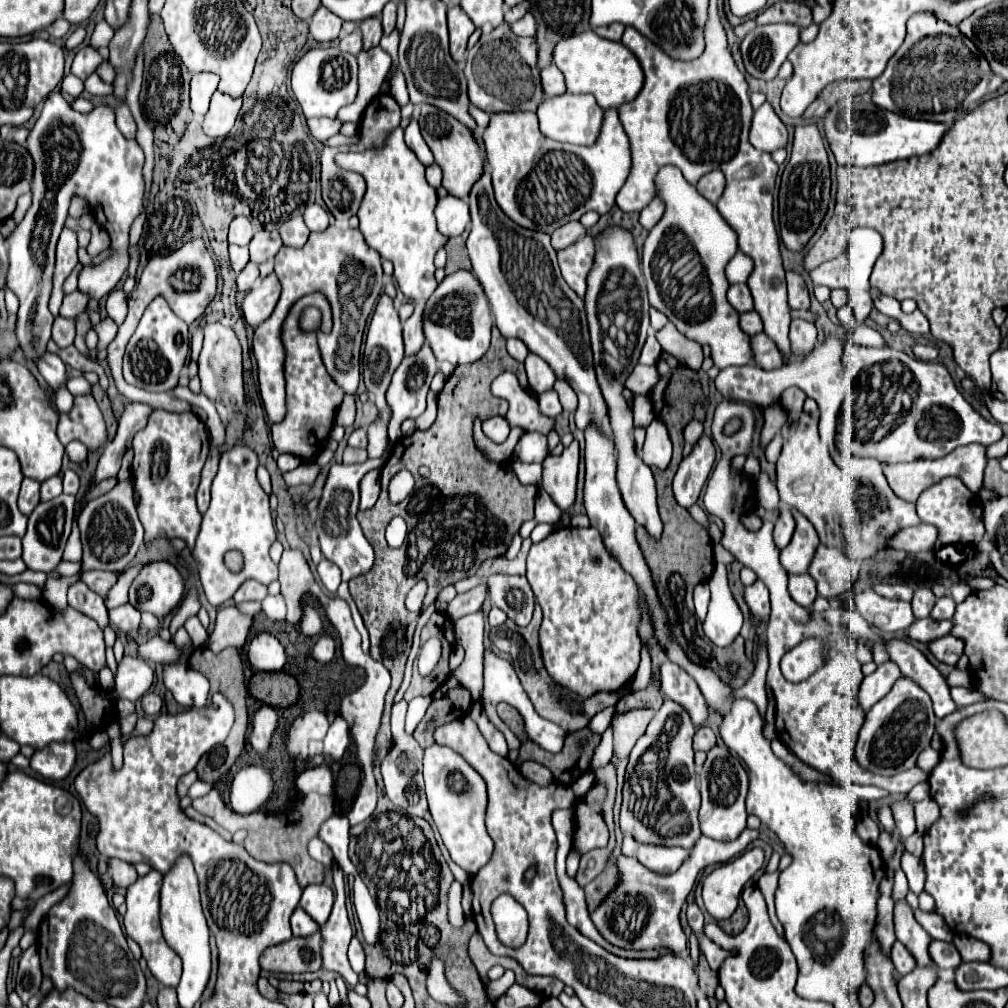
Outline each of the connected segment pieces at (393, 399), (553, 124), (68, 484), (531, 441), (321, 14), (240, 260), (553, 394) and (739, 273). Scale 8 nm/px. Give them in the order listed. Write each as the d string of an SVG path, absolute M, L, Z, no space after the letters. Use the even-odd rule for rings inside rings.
M423 343L421 351L415 353L415 355L405 357L403 363L399 365L399 369L395 371L393 381L391 381L389 389L387 389L387 403L393 409L393 415L391 415L391 421L389 421L389 439L391 441L397 441L401 437L403 419L407 419L407 417L417 419L425 411L425 407L427 407L425 397L427 397L427 391L429 391L429 383L431 383L433 375L437 373L437 369L439 369L437 359L431 353L431 347L427 347L427 343Z
M563 93L559 97L547 97L539 109L539 127L541 133L553 141L559 143L571 143L571 145L585 145L589 147L595 143L599 137L601 125L603 125L603 109L595 103L593 95L573 95L573 93Z
M67 469L63 475L63 491L69 495L77 495L79 489L79 475L73 469Z
M527 431L521 435L519 443L515 445L513 455L521 463L541 463L549 453L547 453L547 437L537 431Z
M319 7L311 19L309 31L315 41L333 41L339 37L343 21L325 7Z
M229 245L229 257L231 257L231 269L239 273L249 263L249 249L239 245Z
M551 389L551 391L545 391L543 395L539 395L539 407L543 409L543 413L547 417L557 417L561 413L561 403L559 403L557 391Z
M737 251L735 257L727 265L727 271L725 271L729 283L731 285L735 285L735 283L747 283L747 275L751 275L751 267L753 267L751 257L747 257L741 251Z

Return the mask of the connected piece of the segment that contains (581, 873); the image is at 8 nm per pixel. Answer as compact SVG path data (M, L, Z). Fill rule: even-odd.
M593 849L593 851L585 853L581 859L581 867L577 871L577 883L581 887L585 887L597 875L601 875L605 871L605 867L609 865L609 855L611 855L609 849Z

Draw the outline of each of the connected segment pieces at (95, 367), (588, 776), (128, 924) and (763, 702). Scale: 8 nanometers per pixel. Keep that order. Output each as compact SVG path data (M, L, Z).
M51 339L47 345L47 350L52 353L58 354L63 362L66 365L70 365L73 368L76 368L78 370L84 372L96 372L99 377L100 386L106 391L109 386L109 380L108 377L105 374L105 371L101 365L99 365L97 362L91 360L90 358L87 358L83 356L74 345L69 346L65 349L60 349L55 342Z
M589 769L587 773L583 773L571 787L573 787L573 791L575 791L575 799L579 799L579 797L583 797L585 793L587 793L587 789L593 785L593 769Z
M149 871L145 877L139 877L129 889L127 889L127 913L123 917L123 925L127 935L139 943L143 957L147 961L149 971L155 975L155 979L163 985L177 987L179 977L181 977L181 959L179 955L167 945L163 939L161 931L161 921L159 921L159 887L161 887L163 873L159 871Z
M759 649L757 653L757 665L755 665L755 673L753 677L741 687L735 691L735 697L747 697L751 701L757 703L761 715L765 713L765 707L767 707L767 693L765 693L765 673L767 673L767 649Z

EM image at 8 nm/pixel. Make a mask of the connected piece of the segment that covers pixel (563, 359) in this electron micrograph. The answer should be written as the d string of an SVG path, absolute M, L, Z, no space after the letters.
M483 171L471 189L469 209L471 231L467 237L467 251L473 263L473 271L491 303L497 329L505 339L521 339L531 353L537 353L551 365L559 379L565 379L575 389L579 397L575 423L581 431L589 423L597 423L607 431L607 405L595 379L585 307L561 277L557 253L551 247L551 237L547 233L529 231L523 227L519 229L519 225L503 215L493 197L489 171Z

